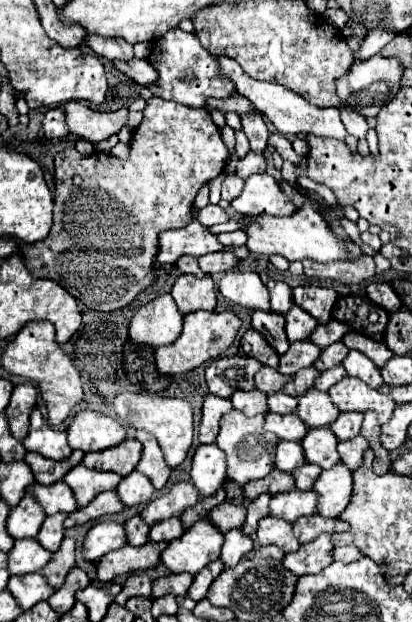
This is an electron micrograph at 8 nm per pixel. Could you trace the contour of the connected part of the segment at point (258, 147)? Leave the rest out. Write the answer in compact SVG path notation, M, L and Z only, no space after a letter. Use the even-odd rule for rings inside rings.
M244 115L242 117L242 127L244 127L244 133L250 141L250 149L254 153L264 153L266 149L266 141L268 141L268 129L266 129L266 123L262 119L262 115Z

